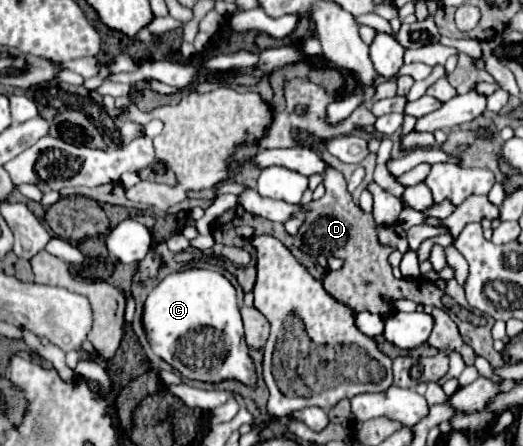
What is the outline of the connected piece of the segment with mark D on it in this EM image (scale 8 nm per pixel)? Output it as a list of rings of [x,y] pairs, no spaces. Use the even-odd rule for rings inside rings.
[[[328,168],[324,172],[326,194],[320,200],[312,200],[304,206],[304,222],[294,236],[294,244],[302,252],[318,252],[326,256],[336,256],[344,260],[344,268],[338,272],[330,272],[324,280],[324,288],[342,304],[350,306],[354,312],[374,312],[386,316],[390,312],[390,302],[408,298],[416,304],[442,306],[442,290],[434,282],[426,280],[396,280],[392,276],[392,266],[388,264],[388,256],[396,250],[392,246],[384,246],[378,240],[378,226],[372,220],[372,214],[366,214],[348,192],[348,184],[336,168]]]

